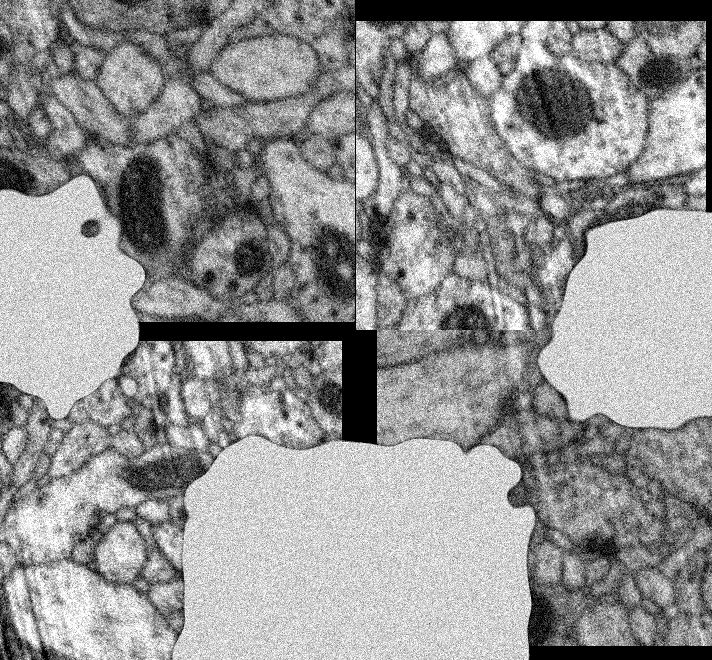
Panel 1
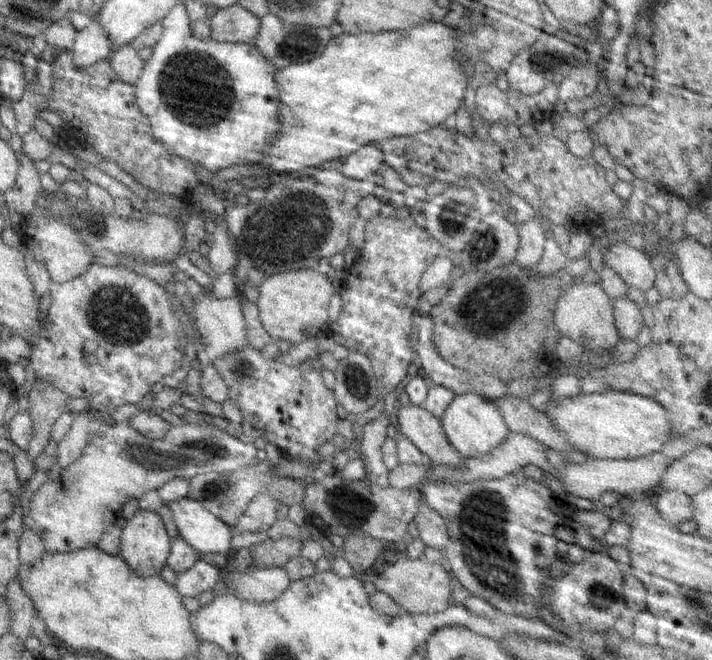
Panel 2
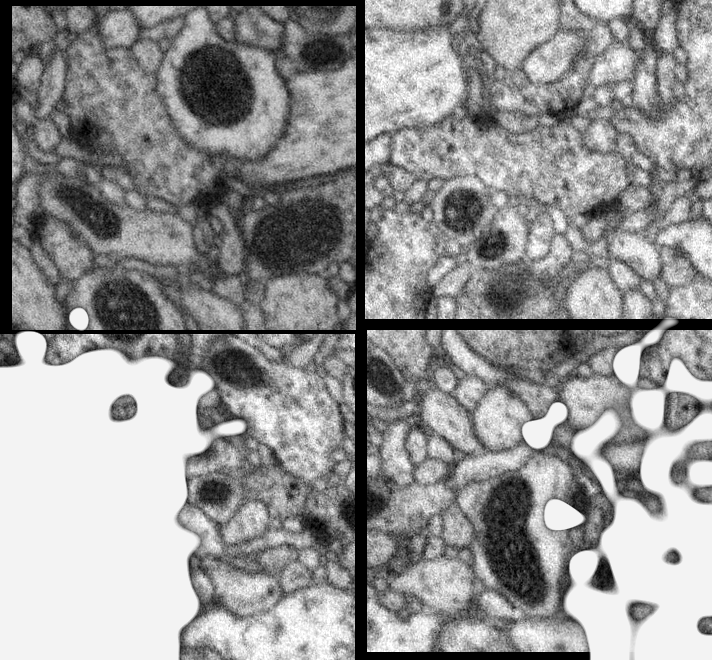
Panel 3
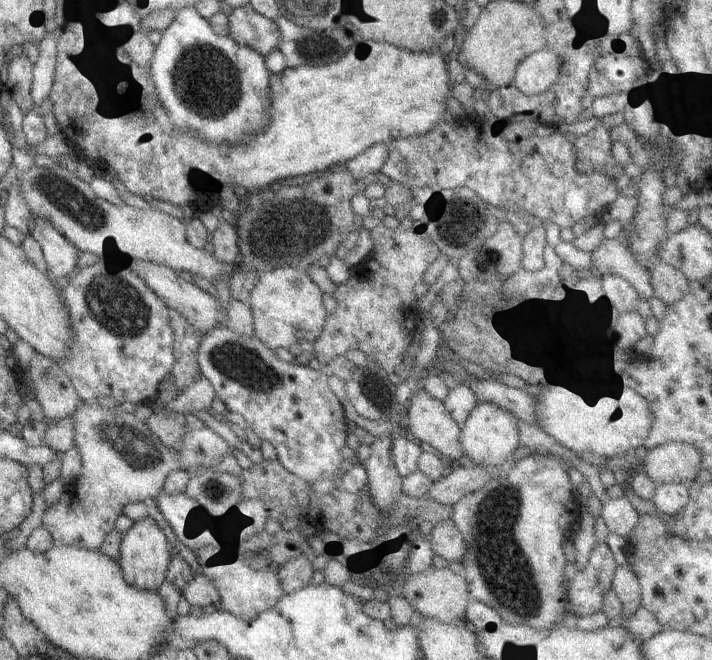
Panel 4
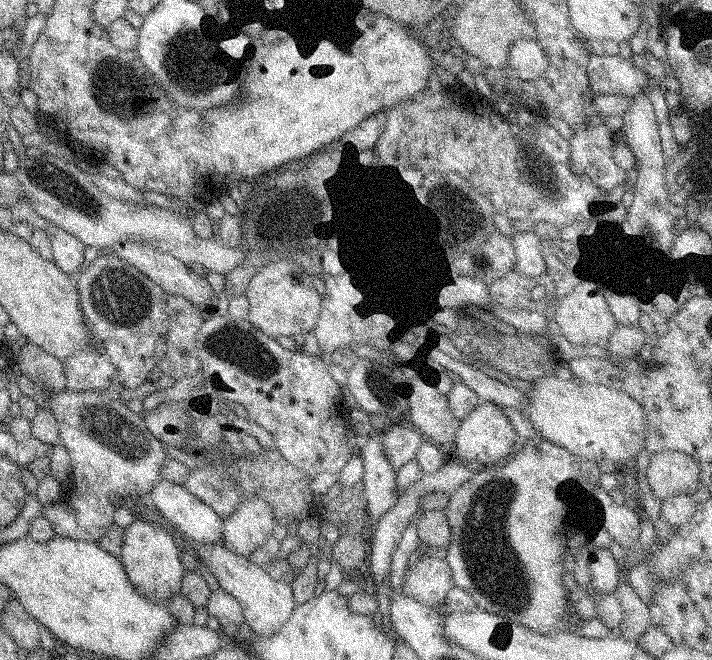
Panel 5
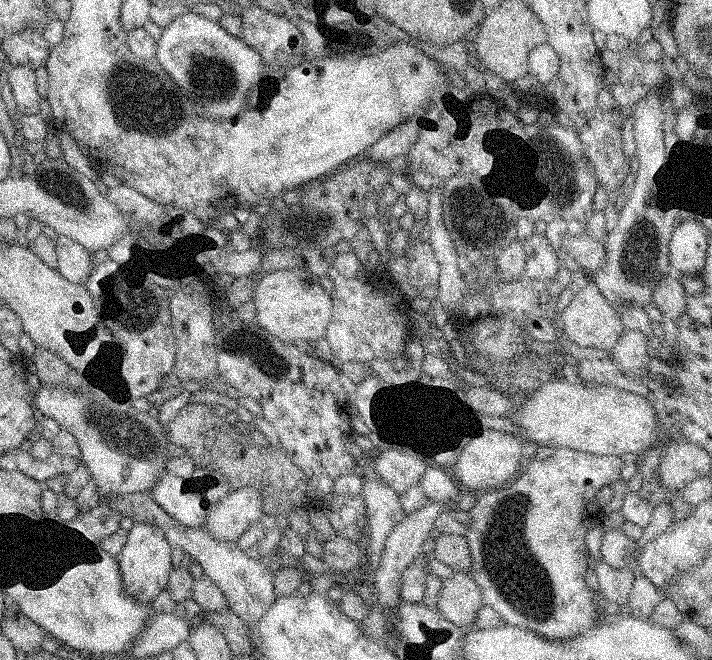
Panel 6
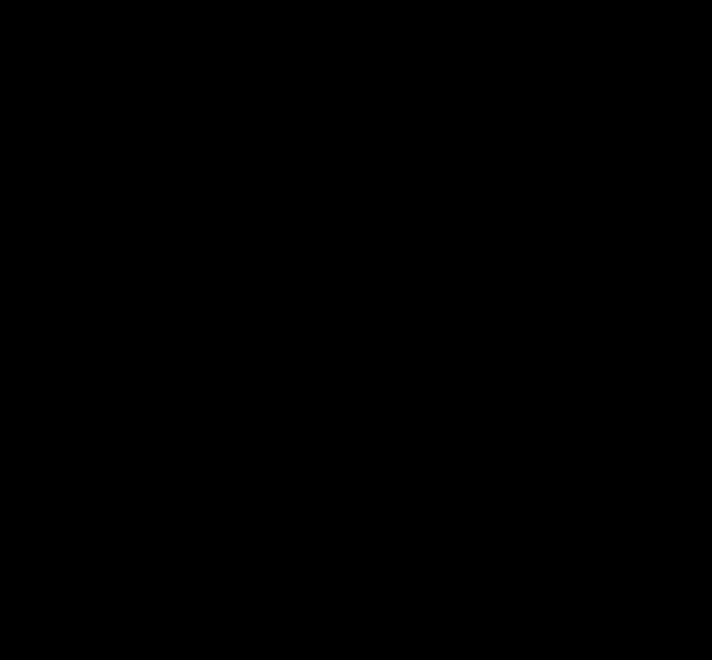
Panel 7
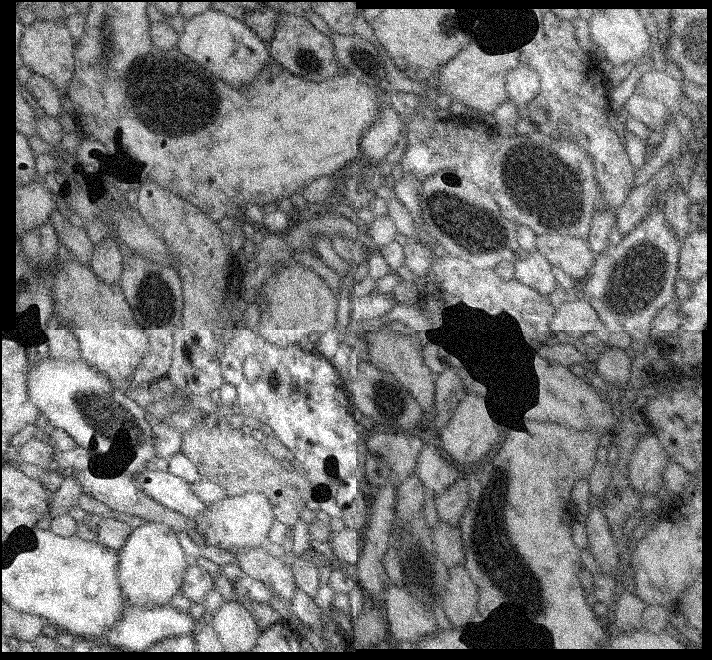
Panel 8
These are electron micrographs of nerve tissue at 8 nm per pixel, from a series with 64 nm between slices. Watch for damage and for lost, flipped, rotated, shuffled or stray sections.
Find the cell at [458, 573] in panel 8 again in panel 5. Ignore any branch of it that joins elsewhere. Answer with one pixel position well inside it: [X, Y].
[430, 580]

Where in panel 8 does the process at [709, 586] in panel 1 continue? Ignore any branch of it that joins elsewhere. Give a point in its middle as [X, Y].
[699, 254]

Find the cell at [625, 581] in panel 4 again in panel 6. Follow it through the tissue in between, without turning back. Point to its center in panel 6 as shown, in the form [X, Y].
[645, 597]

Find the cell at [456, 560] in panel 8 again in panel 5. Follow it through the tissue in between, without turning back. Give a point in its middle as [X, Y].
[433, 529]

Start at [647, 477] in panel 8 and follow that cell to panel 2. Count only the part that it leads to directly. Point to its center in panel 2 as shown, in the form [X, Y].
[689, 474]

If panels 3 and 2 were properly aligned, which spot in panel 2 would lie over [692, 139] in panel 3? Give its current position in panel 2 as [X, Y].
[669, 152]

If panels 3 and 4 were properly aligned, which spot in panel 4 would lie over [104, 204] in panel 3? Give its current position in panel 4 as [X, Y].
[93, 199]

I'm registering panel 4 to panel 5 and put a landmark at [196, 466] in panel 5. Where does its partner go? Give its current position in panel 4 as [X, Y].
[199, 474]

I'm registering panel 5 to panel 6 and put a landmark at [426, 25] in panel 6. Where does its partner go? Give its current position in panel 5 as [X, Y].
[398, 7]

